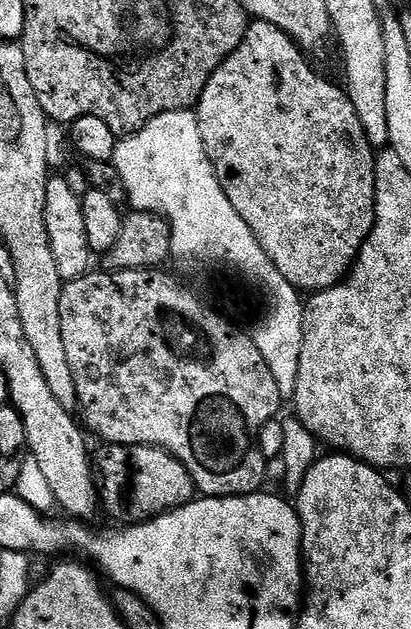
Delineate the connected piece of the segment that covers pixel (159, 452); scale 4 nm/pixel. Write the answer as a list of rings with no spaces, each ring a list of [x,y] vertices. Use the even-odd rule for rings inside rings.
[[[107,444],[93,456],[95,487],[99,489],[99,503],[102,511],[108,512],[113,519],[124,525],[144,524],[172,508],[189,504],[196,499],[197,489],[189,470],[177,458],[173,458],[163,448],[154,448],[151,444]]]

